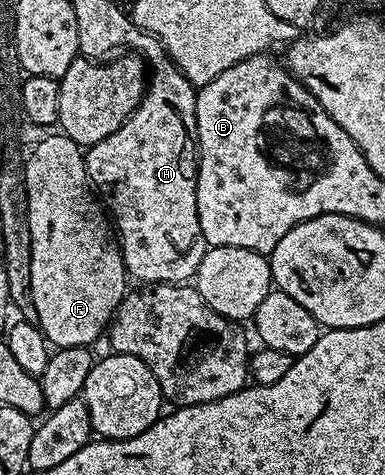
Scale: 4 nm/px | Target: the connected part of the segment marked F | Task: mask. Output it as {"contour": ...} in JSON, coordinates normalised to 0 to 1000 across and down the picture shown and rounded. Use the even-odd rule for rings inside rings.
{"contour":[[[148,276],[143,284],[127,284],[112,291],[83,318],[73,324],[62,341],[62,379],[65,396],[73,411],[73,469],[83,495],[81,512],[81,600],[88,646],[96,651],[99,691],[114,703],[122,718],[145,733],[169,733],[174,728],[216,728],[244,724],[244,716],[262,703],[270,703],[275,688],[286,682],[291,665],[301,657],[306,644],[314,642],[317,629],[332,611],[335,596],[332,568],[325,564],[325,549],[317,545],[312,522],[294,497],[294,486],[265,436],[255,423],[249,408],[242,404],[229,364],[223,360],[223,343],[218,316],[179,286]]]}

